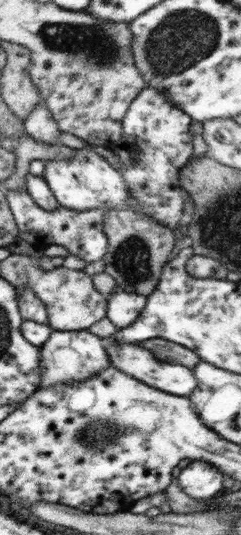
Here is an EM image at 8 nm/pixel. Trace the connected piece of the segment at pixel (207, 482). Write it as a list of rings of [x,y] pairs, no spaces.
[[[201,459],[190,462],[182,469],[177,479],[180,489],[192,497],[192,499],[217,498],[225,492],[224,487],[222,486],[224,474],[215,465],[208,463],[207,461],[202,461]]]

